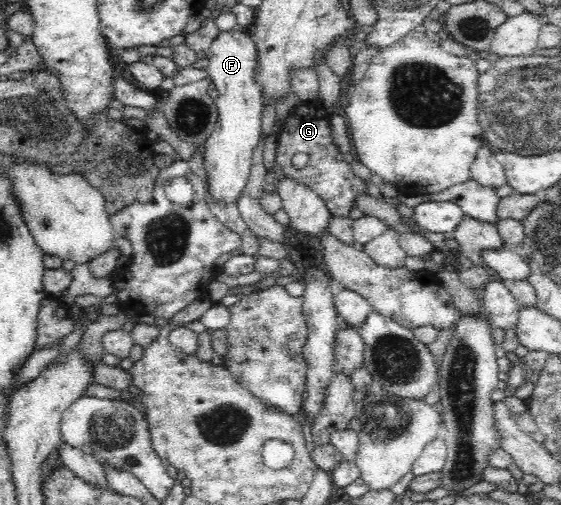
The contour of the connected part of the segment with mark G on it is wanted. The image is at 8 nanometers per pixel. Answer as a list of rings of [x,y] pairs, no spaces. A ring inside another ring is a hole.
[[[302,104],[294,112],[290,112],[286,124],[283,124],[282,132],[278,136],[278,152],[275,161],[280,164],[284,177],[294,182],[308,186],[316,193],[334,217],[348,217],[352,206],[355,206],[355,198],[360,193],[366,193],[366,180],[358,178],[351,170],[351,164],[344,162],[344,156],[332,139],[332,128],[330,128],[330,116],[320,104]],[[294,154],[308,154],[309,160],[305,168],[294,168],[292,157]]]

